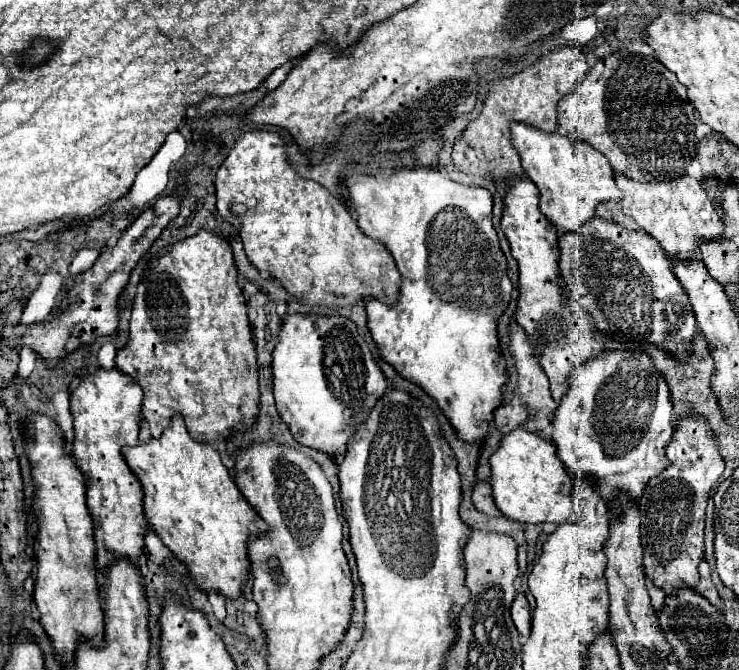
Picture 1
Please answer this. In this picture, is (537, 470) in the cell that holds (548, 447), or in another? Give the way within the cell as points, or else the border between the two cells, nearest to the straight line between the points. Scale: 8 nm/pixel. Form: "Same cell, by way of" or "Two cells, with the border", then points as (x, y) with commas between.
Same cell, by way of (537, 459)

